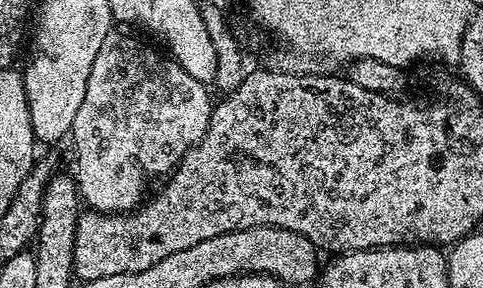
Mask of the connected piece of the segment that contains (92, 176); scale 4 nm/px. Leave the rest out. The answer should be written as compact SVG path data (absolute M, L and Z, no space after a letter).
M113 29L93 60L89 85L85 85L85 98L81 100L81 109L77 109L77 117L73 117L69 136L70 142L75 142L75 163L79 166L73 171L79 198L92 211L122 213L135 210L148 194L147 182L158 175L170 176L188 149L203 140L211 123L212 92L186 72L175 58L160 51Z

